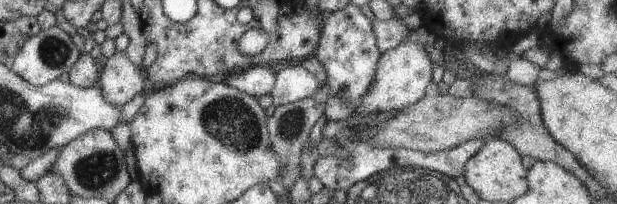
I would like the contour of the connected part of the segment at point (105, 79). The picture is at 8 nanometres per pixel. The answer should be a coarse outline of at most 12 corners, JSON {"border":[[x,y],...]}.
{"border":[[125,51],[104,64],[98,86],[123,107],[142,93],[145,70]]}

